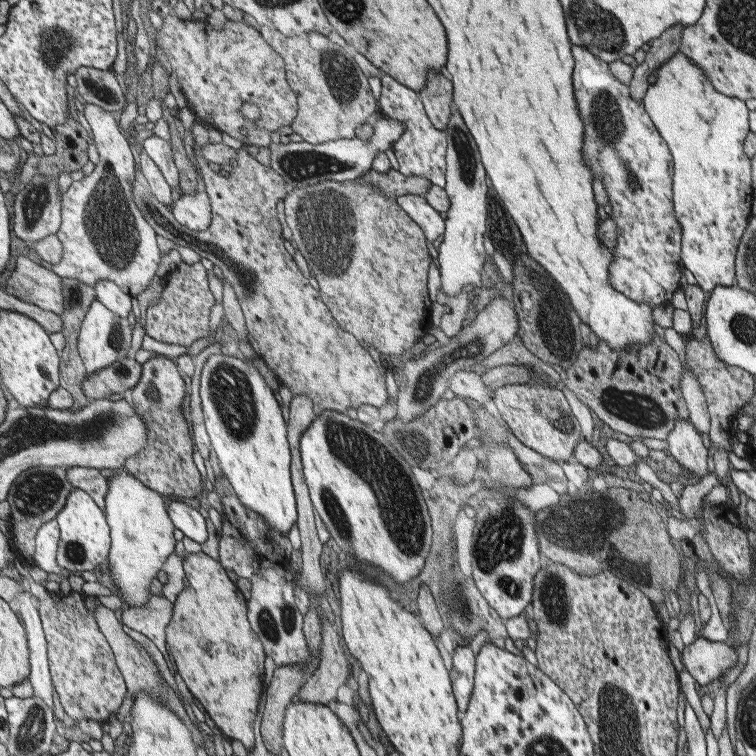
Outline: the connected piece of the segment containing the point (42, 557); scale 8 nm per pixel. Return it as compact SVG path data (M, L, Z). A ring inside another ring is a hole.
M56 518L39 527L36 537L35 564L44 571L53 572L58 580L59 592L68 594L72 592L67 577L61 575L63 567L57 560L61 540L61 530Z

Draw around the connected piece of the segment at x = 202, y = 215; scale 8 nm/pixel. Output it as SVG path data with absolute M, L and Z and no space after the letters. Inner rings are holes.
M203 192L193 195L181 195L172 207L168 207L173 218L189 230L199 232L205 230L210 223L210 202Z

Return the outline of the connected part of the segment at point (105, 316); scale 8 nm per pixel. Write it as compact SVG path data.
M95 300L83 321L80 332L78 349L82 356L84 365L89 376L99 372L103 368L111 366L117 359L123 358L125 350L119 350L121 344L120 327L123 326L120 317L116 312L109 310L100 300Z

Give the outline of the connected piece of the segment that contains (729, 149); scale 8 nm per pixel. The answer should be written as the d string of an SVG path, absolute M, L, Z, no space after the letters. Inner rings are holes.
M677 52L656 68L656 80L647 87L642 105L659 136L667 142L673 161L671 179L674 217L681 223L681 262L693 274L696 285L705 292L716 286L731 286L733 258L739 238L744 234L751 210L751 166L743 154L743 140L749 132L747 108L742 100L717 92L704 71L685 55Z

